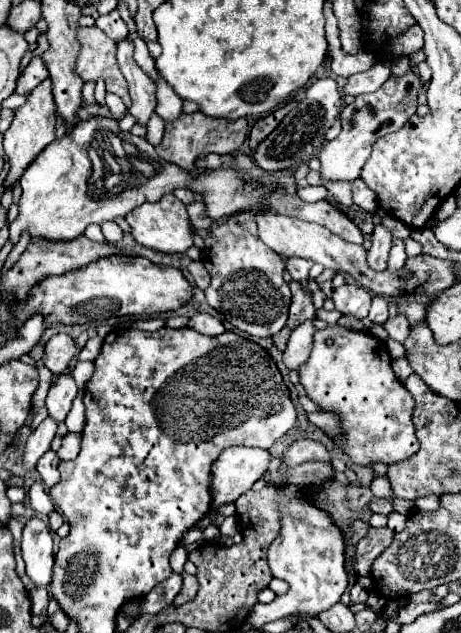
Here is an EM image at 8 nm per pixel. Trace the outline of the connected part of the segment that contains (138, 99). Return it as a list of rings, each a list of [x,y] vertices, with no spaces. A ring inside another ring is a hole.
[[[123,39],[117,49],[117,63],[121,67],[121,73],[125,75],[129,83],[129,95],[133,99],[133,105],[129,107],[129,113],[137,117],[137,123],[147,125],[149,117],[155,111],[157,99],[155,99],[155,83],[139,69],[139,65],[133,59],[133,45]]]

